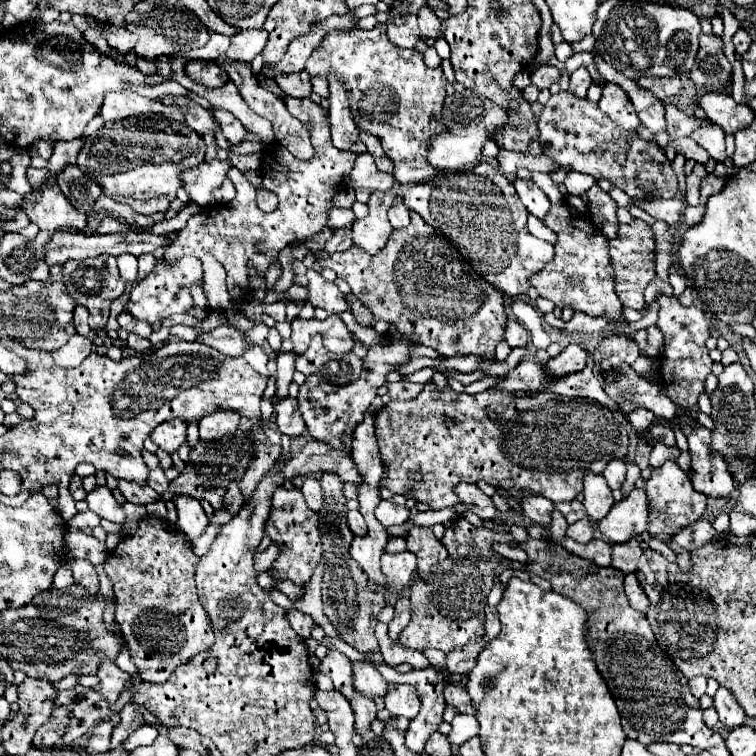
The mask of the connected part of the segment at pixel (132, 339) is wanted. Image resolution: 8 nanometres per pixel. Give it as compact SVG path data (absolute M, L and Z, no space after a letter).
M129 333L127 345L129 345L129 349L135 351L135 353L145 353L145 351L151 347L151 343L149 343L147 339L141 339L141 337L135 335L135 333Z

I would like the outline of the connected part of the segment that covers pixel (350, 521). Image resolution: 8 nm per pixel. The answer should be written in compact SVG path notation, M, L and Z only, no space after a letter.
M357 509L347 513L347 525L349 525L349 529L353 531L353 535L365 535L365 531L367 531L365 519L363 519L363 515L361 515Z

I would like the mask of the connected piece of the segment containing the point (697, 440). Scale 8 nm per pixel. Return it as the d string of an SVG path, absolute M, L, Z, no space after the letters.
M683 417L685 423L693 423L697 431L687 437L691 453L691 483L697 491L707 497L727 497L735 489L735 481L727 471L727 463L721 453L711 449L711 431L697 425L689 417Z

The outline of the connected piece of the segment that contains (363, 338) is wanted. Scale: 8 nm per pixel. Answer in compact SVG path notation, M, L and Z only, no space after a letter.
M341 313L339 317L345 321L345 325L353 331L353 335L355 335L365 347L373 347L373 345L387 343L387 339L385 339L383 335L379 335L373 327L363 327L363 325L359 325L351 313Z

